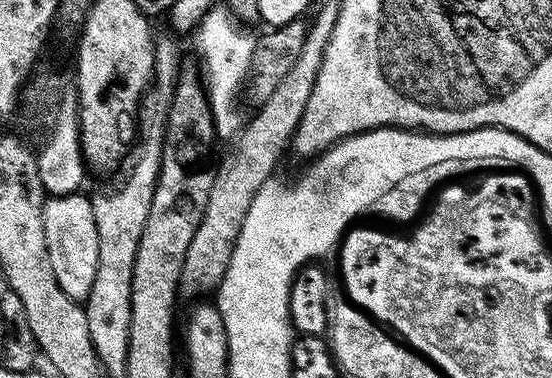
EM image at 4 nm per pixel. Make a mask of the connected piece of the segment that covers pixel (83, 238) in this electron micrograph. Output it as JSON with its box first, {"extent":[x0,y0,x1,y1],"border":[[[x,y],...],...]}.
{"extent":[44,192,98,302],"border":[[[85,192],[69,193],[63,197],[47,196],[44,211],[44,240],[48,242],[48,259],[52,262],[52,271],[56,271],[56,283],[74,301],[85,302],[88,291],[92,291],[92,279],[96,279],[98,266],[98,236],[96,219],[92,215],[92,203]]]}

